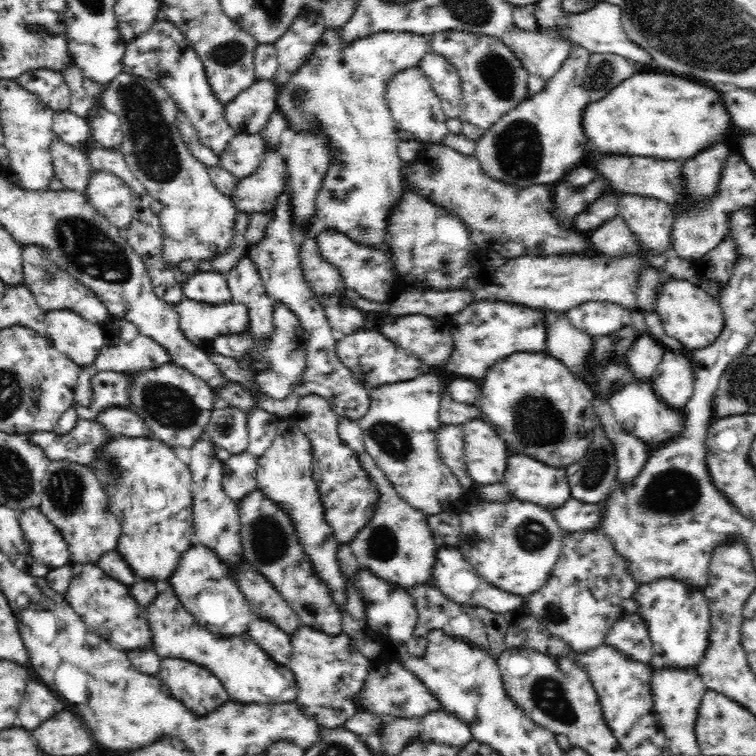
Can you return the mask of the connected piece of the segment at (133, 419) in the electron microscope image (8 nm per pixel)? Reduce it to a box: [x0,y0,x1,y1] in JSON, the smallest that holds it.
[95,407,151,437]

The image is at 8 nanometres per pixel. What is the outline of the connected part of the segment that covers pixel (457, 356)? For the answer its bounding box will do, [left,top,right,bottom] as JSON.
[440,301,546,379]

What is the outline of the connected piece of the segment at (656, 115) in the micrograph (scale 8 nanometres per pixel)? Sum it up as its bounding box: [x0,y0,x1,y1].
[583,74,733,158]

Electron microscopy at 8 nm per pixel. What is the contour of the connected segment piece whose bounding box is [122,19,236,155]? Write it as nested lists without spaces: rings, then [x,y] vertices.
[[[163,19],[157,20],[148,32],[145,32],[145,34],[132,40],[130,44],[127,44],[123,58],[122,72],[158,81],[160,86],[164,87],[170,97],[174,99],[180,112],[184,113],[189,122],[196,128],[201,143],[207,145],[217,155],[224,152],[227,144],[236,134],[236,131],[230,127],[228,121],[224,118],[224,105],[214,96],[210,88],[203,60],[190,47],[190,44],[186,41],[186,37],[184,37],[184,32],[180,32],[180,29],[176,28],[171,22]]]

